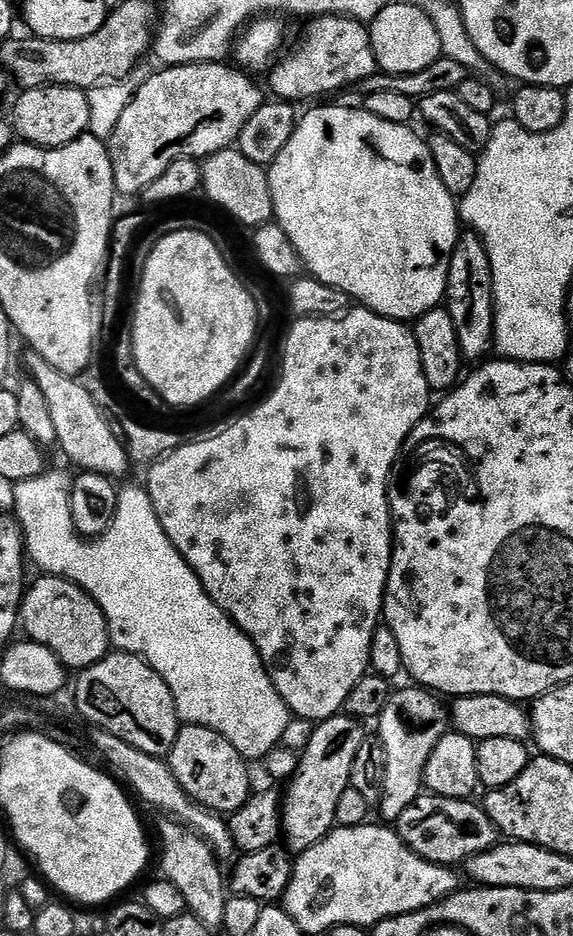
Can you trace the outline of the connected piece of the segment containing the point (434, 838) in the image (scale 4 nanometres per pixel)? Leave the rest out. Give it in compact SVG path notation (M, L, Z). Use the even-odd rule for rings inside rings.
M421 794L406 810L402 813L402 818L394 822L396 833L422 858L441 866L460 866L465 860L469 860L474 854L482 854L490 850L498 842L498 833L494 822L489 818L483 807L479 803L472 804L471 799L459 800L458 798L442 798L431 794Z

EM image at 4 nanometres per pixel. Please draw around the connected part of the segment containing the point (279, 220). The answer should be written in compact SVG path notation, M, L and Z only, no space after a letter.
M363 107L356 108L312 108L299 117L294 134L286 146L282 146L282 154L274 158L267 169L268 186L272 195L272 215L275 223L290 238L294 250L300 255L301 265L316 279L326 286L334 286L348 295L349 301L359 307L369 308L380 316L401 322L414 322L431 308L441 307L448 295L448 267L454 254L454 246L462 234L462 221L458 211L457 197L442 186L442 178L438 178L438 170L432 161L425 137L415 136L413 129L406 124L386 122L386 118L374 118L374 114L365 112Z

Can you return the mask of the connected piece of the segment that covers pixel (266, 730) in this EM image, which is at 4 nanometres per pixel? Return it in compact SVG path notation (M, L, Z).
M56 468L45 471L44 475L34 480L17 480L12 492L12 500L16 503L15 523L20 525L20 529L24 532L24 547L26 556L29 561L32 560L40 567L39 571L46 576L61 576L70 582L74 582L82 590L86 590L86 594L90 594L90 598L94 598L94 602L98 602L98 606L102 610L102 614L106 614L106 622L110 630L110 638L112 639L112 648L128 652L131 656L138 656L145 660L166 683L170 694L174 698L174 706L176 713L180 715L184 724L197 724L198 726L206 726L210 730L214 730L218 734L222 734L222 738L226 738L226 742L230 742L230 746L234 746L234 750L238 750L244 755L244 759L249 762L263 761L265 757L273 751L273 749L281 747L281 740L290 721L290 713L286 702L282 702L282 698L278 694L278 690L274 686L274 682L268 676L266 666L262 662L262 658L258 654L258 650L254 646L254 642L250 642L250 638L241 628L233 622L233 620L222 611L216 603L206 594L206 590L202 586L202 582L198 578L198 574L194 574L194 570L182 558L182 554L178 554L178 550L170 542L170 538L162 530L162 522L158 522L158 514L154 510L154 506L148 497L147 487L140 488L123 488L119 489L116 498L116 513L110 522L110 526L98 537L85 538L76 531L74 526L74 518L70 510L70 494L72 493L73 477L67 476L62 469Z

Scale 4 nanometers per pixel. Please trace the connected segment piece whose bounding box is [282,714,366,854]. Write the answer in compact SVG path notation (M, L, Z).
M341 714L332 716L329 720L319 721L313 727L309 744L299 753L297 770L287 781L288 793L282 796L282 836L287 847L293 853L299 854L304 849L314 846L319 840L324 839L332 831L336 824L336 811L338 810L338 798L352 783L352 767L354 766L354 754L358 754L359 747L366 739L365 725L353 716Z

